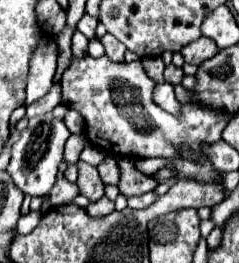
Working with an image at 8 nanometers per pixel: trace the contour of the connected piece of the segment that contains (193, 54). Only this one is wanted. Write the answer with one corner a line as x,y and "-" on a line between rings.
201,36
199,40
191,42
189,46
185,46
185,48
181,50
181,54
183,54
185,62
195,64
195,66
199,66
203,60
213,58
217,52
219,52
217,44
215,44
213,40
209,40
209,38
205,38
205,36

